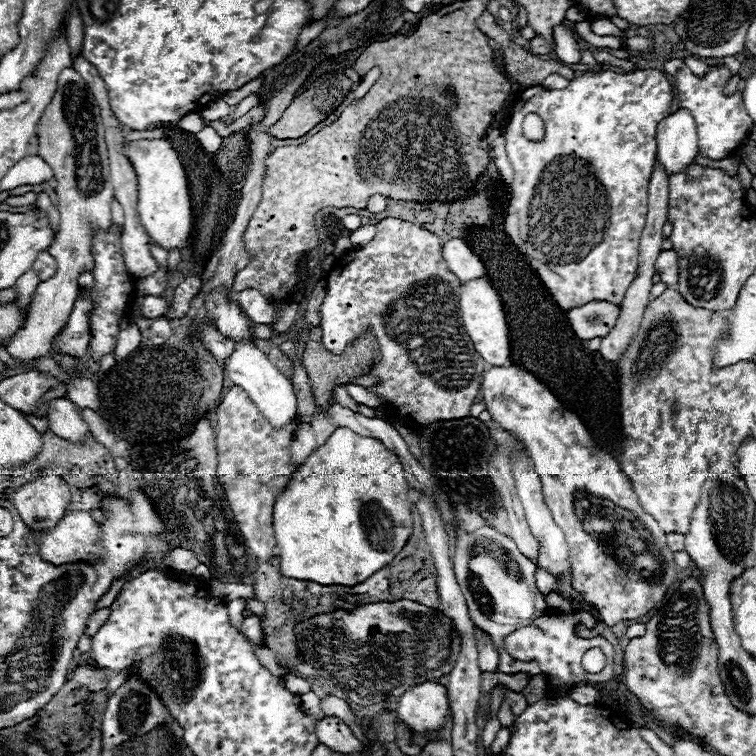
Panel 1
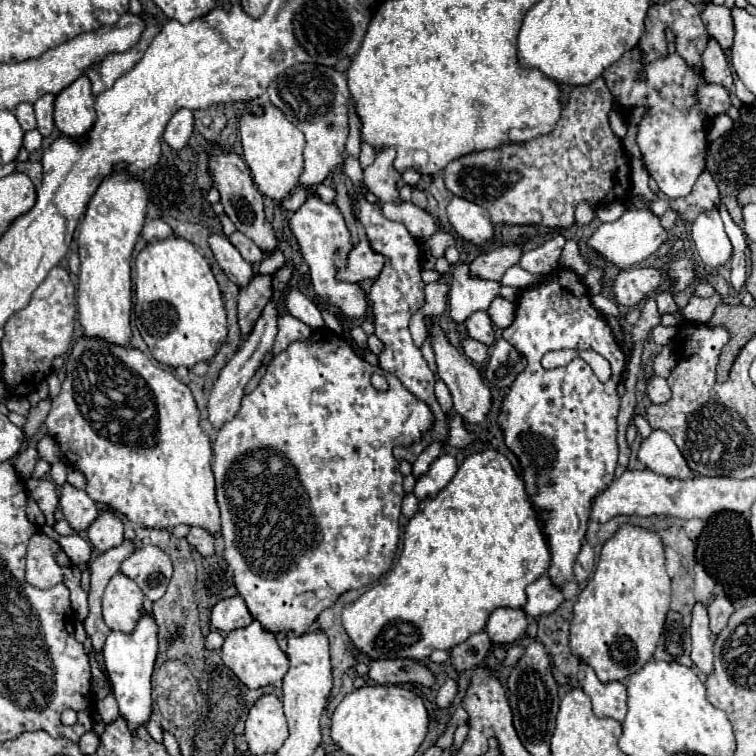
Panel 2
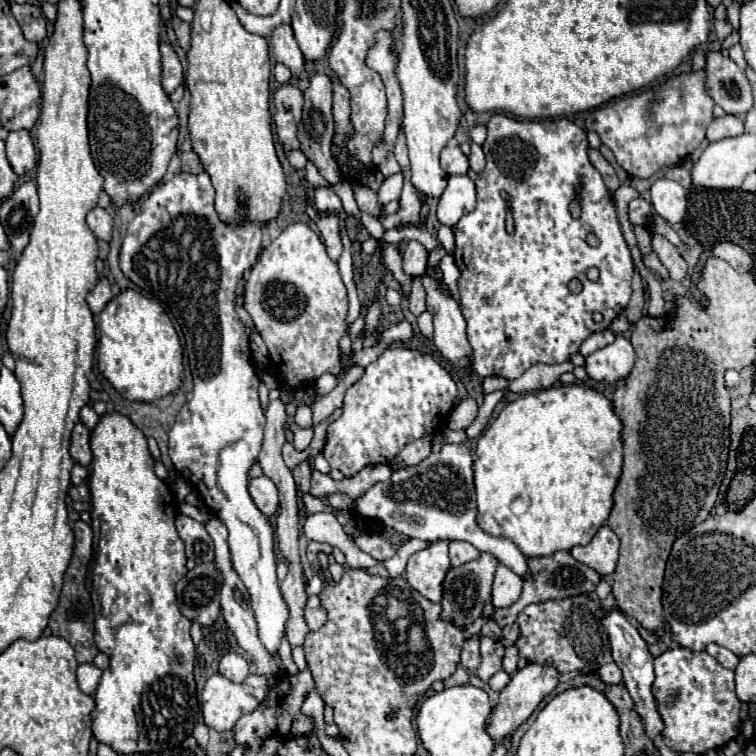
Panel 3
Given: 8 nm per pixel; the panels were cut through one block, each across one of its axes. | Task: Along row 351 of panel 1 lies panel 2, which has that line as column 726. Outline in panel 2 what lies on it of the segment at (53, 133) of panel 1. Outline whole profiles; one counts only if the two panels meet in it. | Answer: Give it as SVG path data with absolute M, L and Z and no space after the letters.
M706 4L702 12L702 22L708 30L708 34L724 48L730 50L734 44L734 26L732 26L732 16L726 6L716 6L716 4Z

